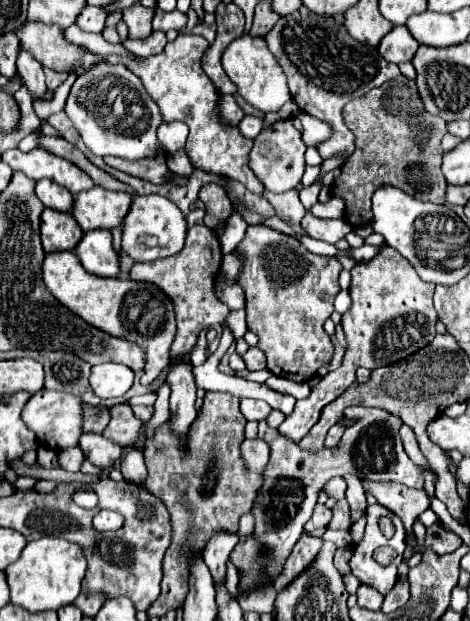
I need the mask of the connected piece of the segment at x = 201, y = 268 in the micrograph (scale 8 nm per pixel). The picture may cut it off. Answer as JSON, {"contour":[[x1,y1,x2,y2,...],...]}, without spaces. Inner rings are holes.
{"contour":[[195,225,187,233,187,243,181,253,167,257,167,259,157,259,151,263,135,263,131,267,131,279,133,281,149,281,157,285,167,297,171,297,173,307,175,307,175,319,177,319,177,335,171,347,171,355,179,353,189,353,195,347,195,341,201,333,201,329,207,329,211,325,223,323,229,309,217,301,213,295,213,283,217,277,217,271,221,267,221,247,219,247,219,237,205,225]]}

